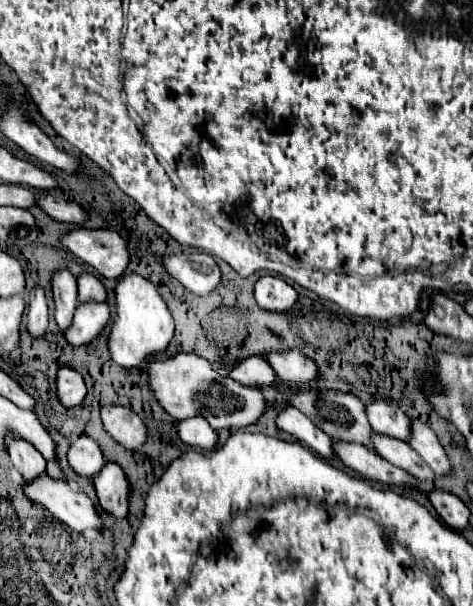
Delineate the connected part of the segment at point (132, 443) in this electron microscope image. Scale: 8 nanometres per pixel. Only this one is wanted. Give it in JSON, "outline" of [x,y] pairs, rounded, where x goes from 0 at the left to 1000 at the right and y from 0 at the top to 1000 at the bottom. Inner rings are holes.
{"outline":[[[220,670],[211,677],[211,690],[233,723],[266,743],[292,743],[313,723],[313,706],[296,686],[266,670]]]}

